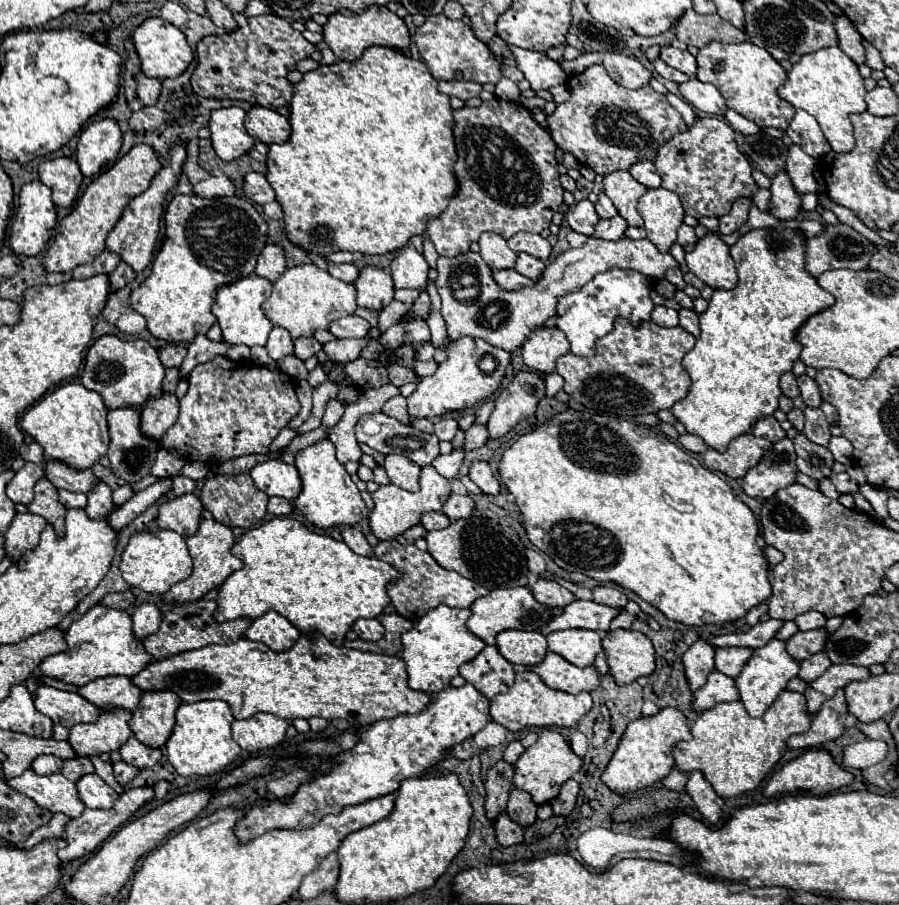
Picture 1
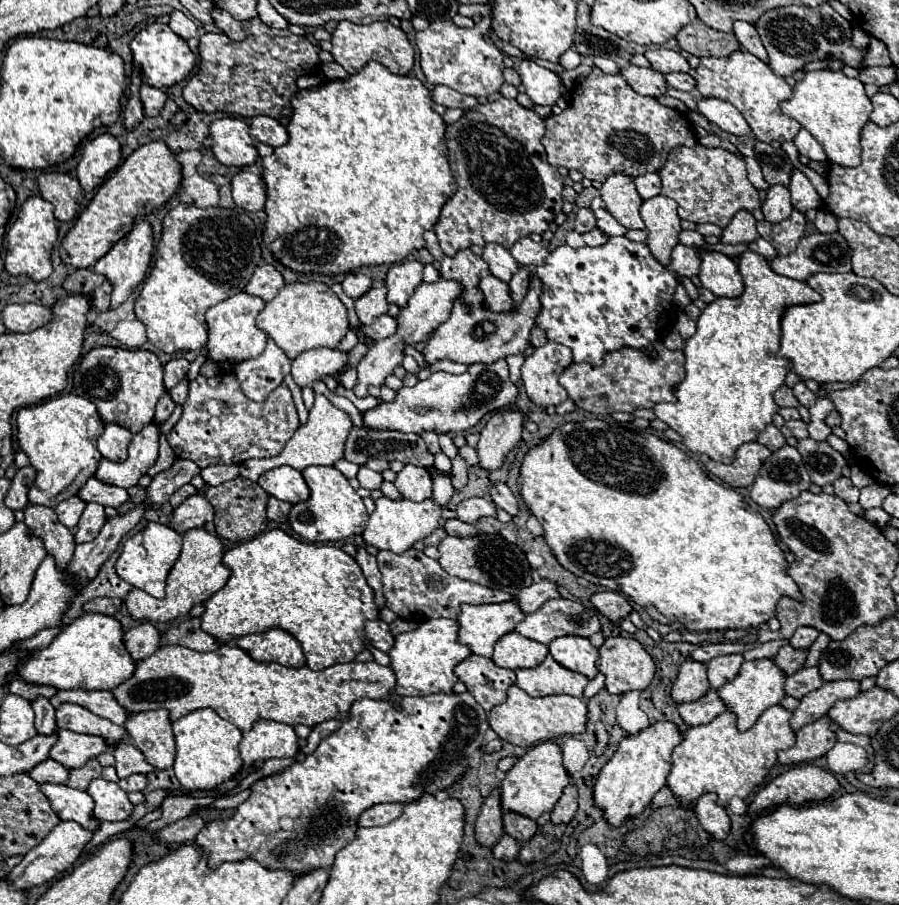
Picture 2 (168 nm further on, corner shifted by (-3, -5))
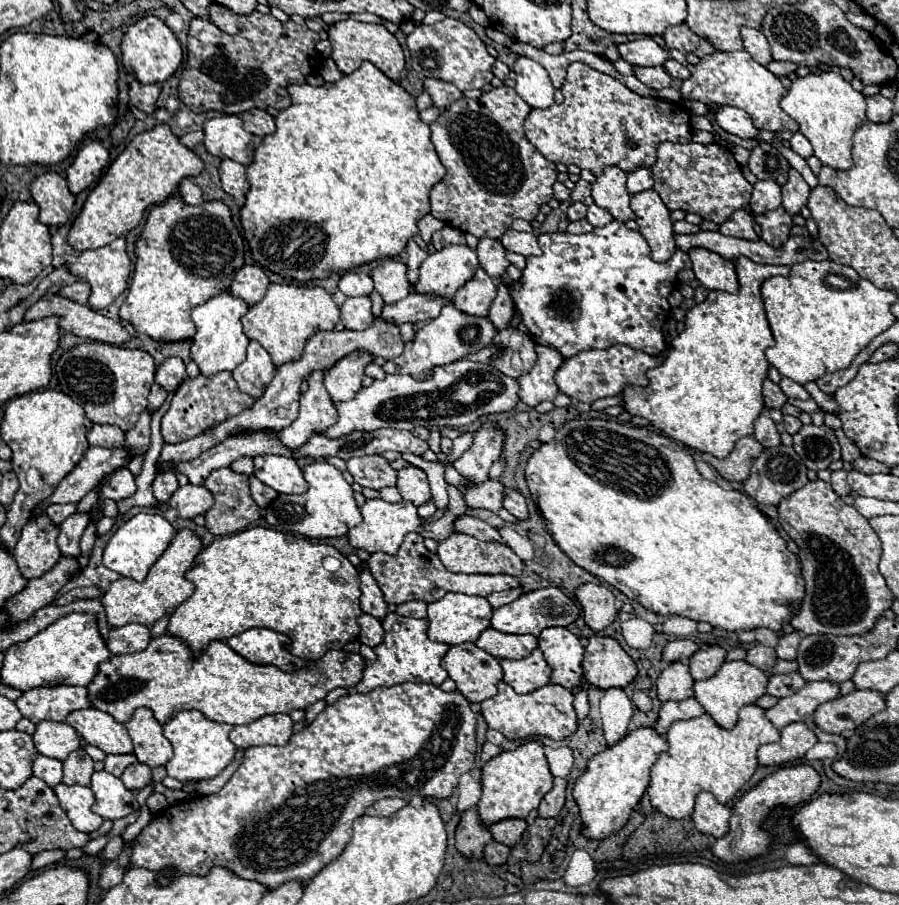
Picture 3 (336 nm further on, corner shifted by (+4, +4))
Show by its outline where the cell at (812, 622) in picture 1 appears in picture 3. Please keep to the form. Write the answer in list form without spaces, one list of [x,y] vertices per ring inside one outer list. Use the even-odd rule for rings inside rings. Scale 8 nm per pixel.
[[[792,632],[792,634],[780,636],[780,642],[776,646],[776,656],[780,660],[794,660],[800,640],[802,640],[802,634],[800,632]]]

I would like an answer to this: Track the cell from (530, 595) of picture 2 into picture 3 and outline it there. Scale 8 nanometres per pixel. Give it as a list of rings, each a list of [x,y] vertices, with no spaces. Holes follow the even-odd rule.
[[[512,588],[512,590],[508,590],[508,592],[494,592],[494,594],[490,594],[486,600],[490,602],[492,608],[500,608],[500,606],[504,606],[504,604],[514,602],[520,594],[522,594],[522,588]]]

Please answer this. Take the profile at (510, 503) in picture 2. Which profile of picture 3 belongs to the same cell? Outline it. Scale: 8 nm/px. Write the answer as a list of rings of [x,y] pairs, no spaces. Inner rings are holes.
[[[506,490],[504,496],[504,508],[514,514],[518,520],[526,520],[528,518],[528,508],[526,508],[526,500],[520,492],[516,490]]]

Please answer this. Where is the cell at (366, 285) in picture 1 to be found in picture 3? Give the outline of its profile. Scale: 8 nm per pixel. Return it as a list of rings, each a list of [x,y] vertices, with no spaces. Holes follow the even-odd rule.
[[[368,296],[346,298],[346,302],[340,308],[340,320],[342,320],[344,328],[348,328],[348,330],[368,328],[374,320],[370,306],[372,306],[372,302],[370,302]]]

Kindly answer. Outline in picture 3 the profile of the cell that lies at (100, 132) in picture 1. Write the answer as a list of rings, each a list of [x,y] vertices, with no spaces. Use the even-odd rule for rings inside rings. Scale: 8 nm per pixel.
[[[88,140],[78,150],[72,166],[66,170],[68,188],[72,194],[80,194],[82,190],[90,188],[100,180],[106,166],[110,162],[108,150],[102,146],[100,140]]]

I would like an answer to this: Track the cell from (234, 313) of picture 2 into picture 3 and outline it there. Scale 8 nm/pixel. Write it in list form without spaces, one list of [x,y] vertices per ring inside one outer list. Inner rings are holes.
[[[222,292],[220,296],[214,296],[206,304],[196,306],[192,310],[192,320],[194,320],[198,332],[192,338],[190,358],[200,368],[202,376],[214,376],[214,374],[224,372],[224,370],[232,372],[238,364],[244,362],[244,358],[246,358],[246,346],[248,346],[250,340],[242,332],[240,318],[246,312],[248,312],[248,304],[244,304],[242,300],[230,296],[230,292]]]

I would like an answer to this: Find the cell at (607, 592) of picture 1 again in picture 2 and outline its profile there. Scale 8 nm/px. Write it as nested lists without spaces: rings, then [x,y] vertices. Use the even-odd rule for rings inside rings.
[[[599,591],[591,597],[591,603],[599,613],[603,613],[613,623],[631,613],[631,605],[627,603],[627,599],[615,591]]]

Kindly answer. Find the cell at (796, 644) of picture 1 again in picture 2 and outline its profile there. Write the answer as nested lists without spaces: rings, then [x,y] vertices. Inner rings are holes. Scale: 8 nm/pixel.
[[[783,645],[775,657],[775,663],[787,673],[787,675],[793,675],[797,673],[803,663],[807,659],[807,651],[795,651],[795,647],[791,645]]]

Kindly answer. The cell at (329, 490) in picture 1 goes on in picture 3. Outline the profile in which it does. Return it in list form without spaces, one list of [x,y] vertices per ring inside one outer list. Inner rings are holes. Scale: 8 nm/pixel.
[[[314,460],[304,468],[306,482],[310,484],[306,494],[300,496],[276,496],[264,514],[264,520],[278,530],[286,530],[290,534],[300,534],[312,540],[324,540],[324,538],[338,538],[348,534],[350,528],[358,526],[362,522],[362,514],[354,502],[354,490],[344,480],[342,472],[330,466],[324,460]]]

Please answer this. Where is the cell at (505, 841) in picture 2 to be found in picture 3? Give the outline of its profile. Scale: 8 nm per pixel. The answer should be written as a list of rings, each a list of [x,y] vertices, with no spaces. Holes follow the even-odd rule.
[[[490,842],[490,844],[484,848],[484,860],[486,860],[490,866],[502,866],[502,864],[506,864],[508,856],[510,856],[510,848],[504,846],[504,844]]]

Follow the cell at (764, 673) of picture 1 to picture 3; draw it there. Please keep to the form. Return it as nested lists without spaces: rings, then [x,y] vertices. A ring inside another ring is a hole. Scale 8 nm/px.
[[[746,660],[740,662],[724,662],[722,668],[708,680],[694,682],[694,698],[702,704],[708,716],[720,726],[720,728],[734,728],[738,722],[738,710],[746,704],[754,704],[760,696],[766,694],[766,674],[754,666],[750,666]]]

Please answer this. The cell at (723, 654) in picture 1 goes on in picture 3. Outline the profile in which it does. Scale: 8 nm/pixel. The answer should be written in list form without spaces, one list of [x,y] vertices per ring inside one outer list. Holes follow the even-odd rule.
[[[704,646],[696,654],[692,654],[688,666],[694,680],[708,680],[712,678],[720,666],[724,664],[726,650],[720,646]]]

